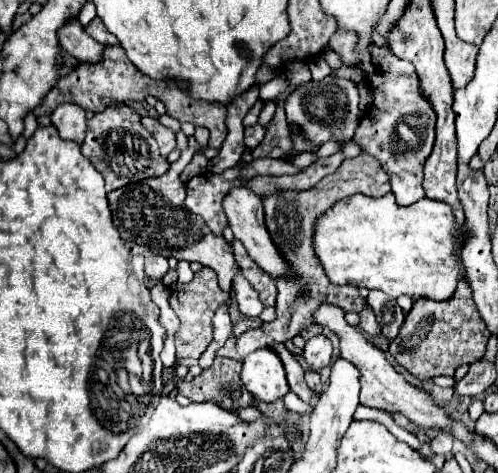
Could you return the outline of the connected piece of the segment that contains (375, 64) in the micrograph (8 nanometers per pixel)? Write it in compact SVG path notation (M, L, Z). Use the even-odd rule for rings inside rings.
M338 30L332 40L330 40L332 50L336 50L342 56L344 64L350 66L360 66L366 72L366 80L372 88L374 94L374 102L370 106L370 110L364 114L356 134L354 134L354 142L362 148L364 154L374 156L382 166L384 172L390 176L390 186L392 192L396 196L396 202L400 206L410 206L418 200L424 198L424 188L422 188L422 170L426 164L426 158L432 152L434 146L434 122L436 116L430 108L430 104L420 96L420 88L418 88L418 76L416 70L410 62L400 60L398 56L378 50L376 46L370 46L364 54L356 54L354 46L356 46L356 36L352 32L344 32ZM408 118L414 118L414 126L416 126L416 134L422 140L422 146L418 150L404 150L398 152L398 134L396 134L396 124L400 120L408 122Z

